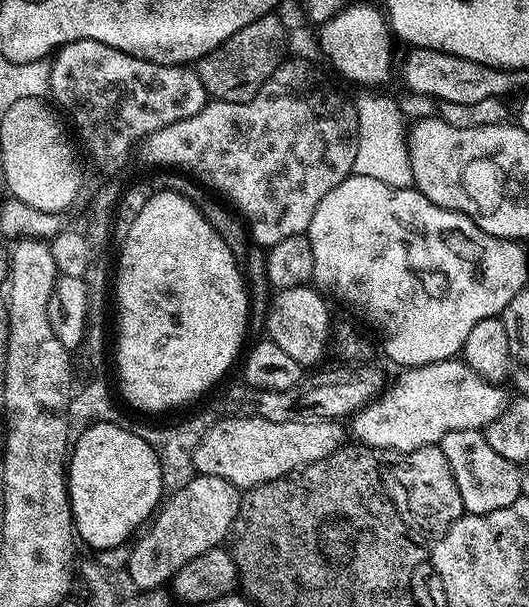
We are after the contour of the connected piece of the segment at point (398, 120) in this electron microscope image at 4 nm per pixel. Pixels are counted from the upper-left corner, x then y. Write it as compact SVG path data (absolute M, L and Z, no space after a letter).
M363 94L354 99L357 108L357 160L353 160L354 173L373 176L381 184L389 184L398 190L408 189L413 183L413 168L409 164L405 117L399 103L387 94Z

